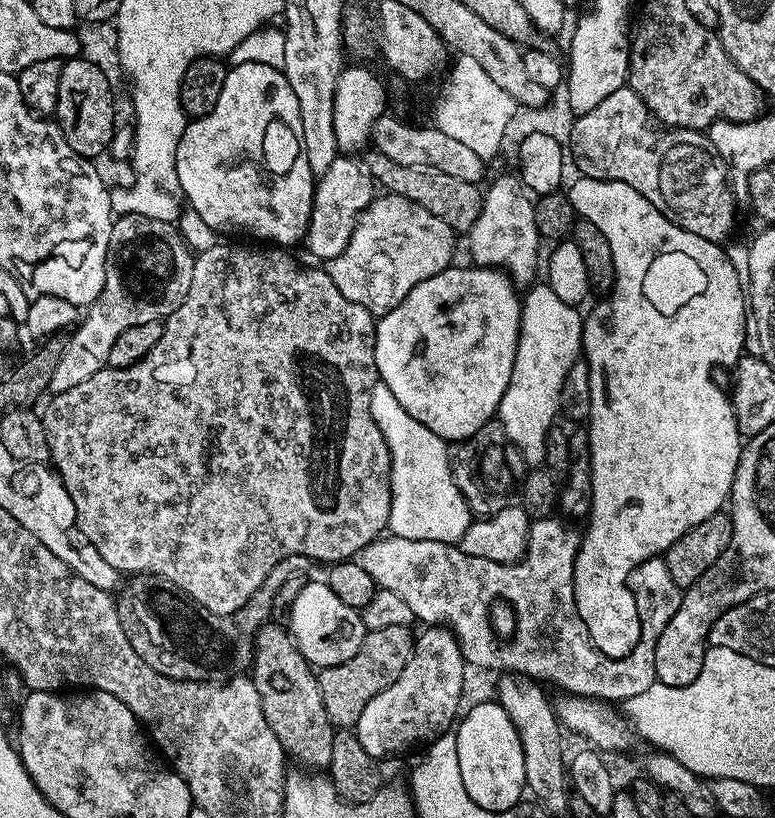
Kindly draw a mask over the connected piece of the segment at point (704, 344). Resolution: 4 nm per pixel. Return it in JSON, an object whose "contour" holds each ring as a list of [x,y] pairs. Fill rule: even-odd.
{"contour":[[[580,176],[572,185],[570,184],[566,188],[568,201],[574,206],[577,217],[594,222],[594,226],[598,226],[598,230],[606,234],[606,242],[610,242],[616,271],[616,285],[612,287],[610,298],[601,299],[604,301],[589,316],[583,317],[582,359],[588,363],[590,370],[590,414],[586,421],[586,431],[588,457],[592,459],[592,508],[586,514],[588,529],[583,529],[580,549],[574,562],[574,598],[578,614],[584,619],[587,628],[595,629],[596,620],[600,620],[600,636],[598,632],[600,651],[613,658],[619,658],[625,655],[626,650],[638,646],[640,620],[634,614],[616,616],[616,588],[623,589],[629,574],[639,564],[663,557],[668,548],[674,546],[674,542],[678,542],[682,534],[686,534],[686,530],[698,526],[698,522],[706,522],[706,518],[710,518],[710,514],[721,511],[731,497],[734,474],[740,461],[742,437],[729,393],[725,389],[723,392],[712,381],[712,371],[722,367],[723,364],[735,365],[745,351],[746,288],[742,283],[741,273],[740,276],[736,273],[731,258],[720,249],[723,247],[717,241],[707,240],[698,234],[690,234],[690,230],[682,230],[682,226],[667,220],[657,208],[651,207],[647,200],[640,197],[637,192],[633,192],[630,186],[589,176]]]}

